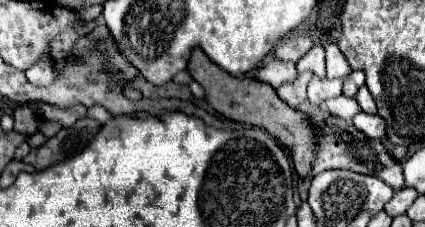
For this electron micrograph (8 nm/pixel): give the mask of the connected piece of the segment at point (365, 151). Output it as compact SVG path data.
M312 108L312 120L314 120L312 124L318 132L318 144L316 144L316 160L312 164L310 176L316 176L318 172L324 172L324 170L344 168L344 170L352 170L358 174L376 176L376 178L384 180L386 184L390 184L394 190L404 188L404 176L402 176L400 162L396 162L392 158L392 154L384 148L384 144L380 144L380 140L368 140L362 132L358 132L354 128L352 122L330 116L328 112L324 112L320 108Z

